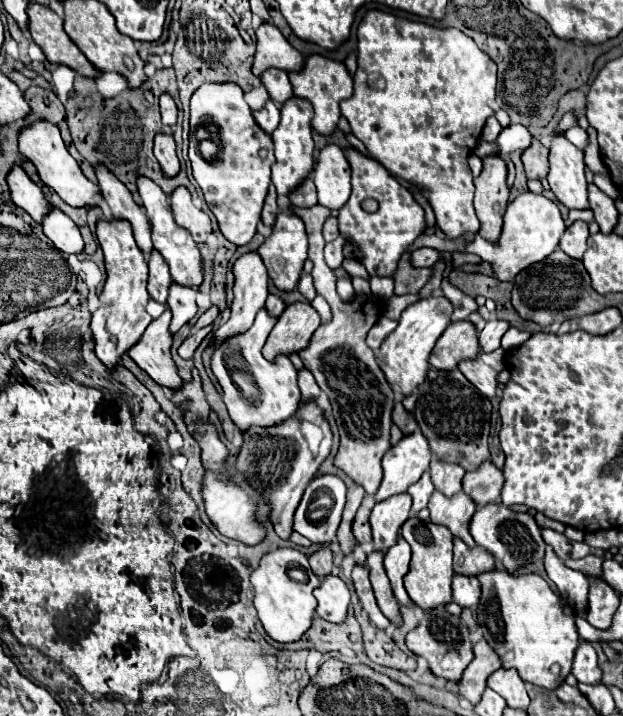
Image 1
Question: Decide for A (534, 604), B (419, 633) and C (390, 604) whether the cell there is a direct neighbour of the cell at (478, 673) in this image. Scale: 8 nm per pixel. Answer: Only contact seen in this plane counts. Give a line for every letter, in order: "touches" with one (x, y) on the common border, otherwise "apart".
A: touches (494, 650)
B: touches (469, 664)
C: apart

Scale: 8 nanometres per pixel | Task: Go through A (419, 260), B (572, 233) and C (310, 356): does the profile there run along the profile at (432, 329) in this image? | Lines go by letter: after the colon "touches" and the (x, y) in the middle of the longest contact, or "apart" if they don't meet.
A: apart
B: apart
C: touches (384, 375)

